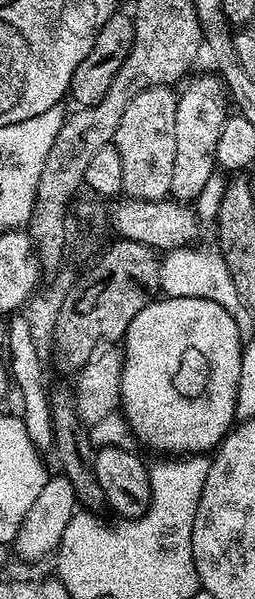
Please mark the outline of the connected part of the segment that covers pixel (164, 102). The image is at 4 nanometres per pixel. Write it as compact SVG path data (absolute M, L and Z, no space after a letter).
M170 86L146 88L124 110L120 126L116 126L113 146L120 154L120 166L124 166L122 192L135 200L165 200L170 196L172 186L172 162L176 158L176 106L178 98L175 89Z

